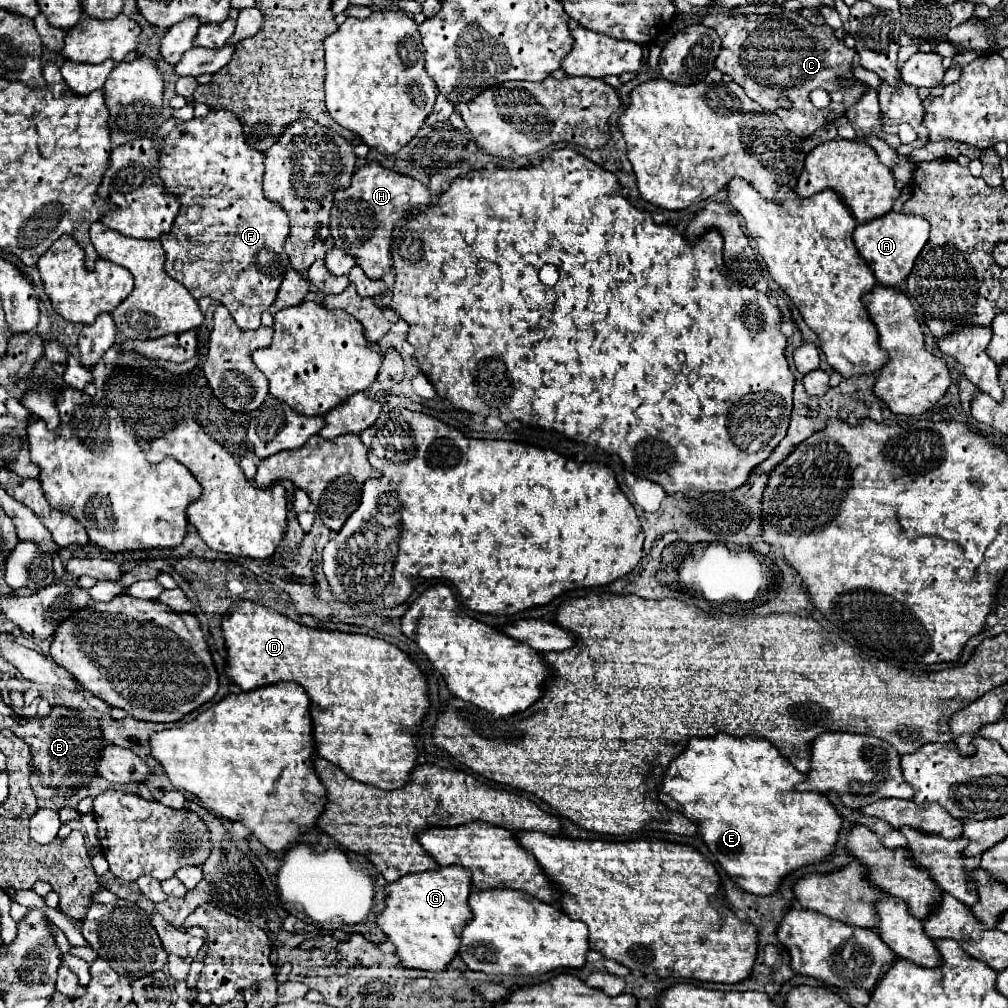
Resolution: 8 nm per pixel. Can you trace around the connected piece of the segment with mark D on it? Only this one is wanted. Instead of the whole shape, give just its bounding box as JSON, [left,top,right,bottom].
[221,600,431,790]

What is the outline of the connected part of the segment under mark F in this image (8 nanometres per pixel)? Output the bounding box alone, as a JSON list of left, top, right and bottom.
[153,110,289,330]

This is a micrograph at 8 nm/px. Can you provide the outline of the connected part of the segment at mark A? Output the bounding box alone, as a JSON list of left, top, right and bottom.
[853,212,929,286]

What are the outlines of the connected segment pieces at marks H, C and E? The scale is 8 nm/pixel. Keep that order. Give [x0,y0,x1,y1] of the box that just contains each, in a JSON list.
[[331,162,431,280],[703,10,865,138],[659,734,843,896]]

